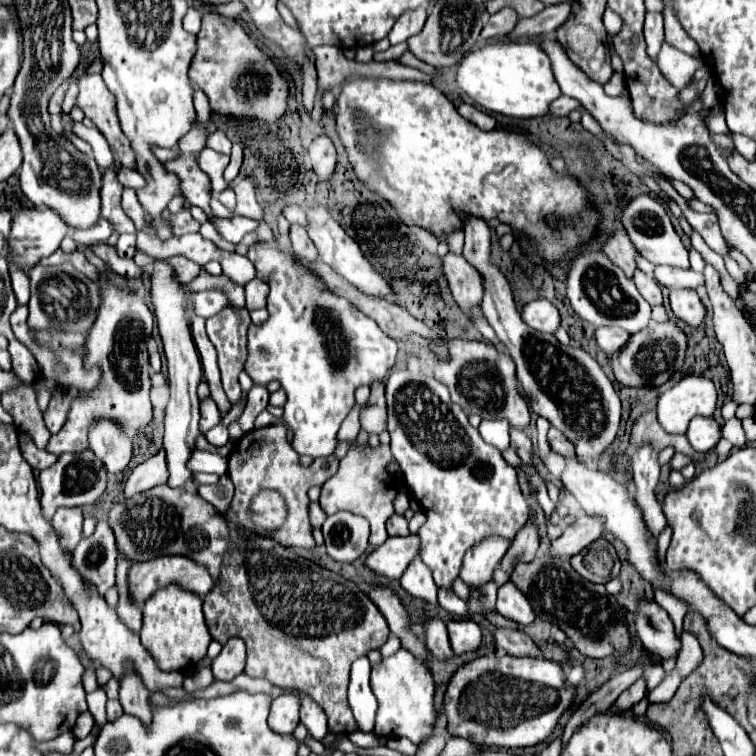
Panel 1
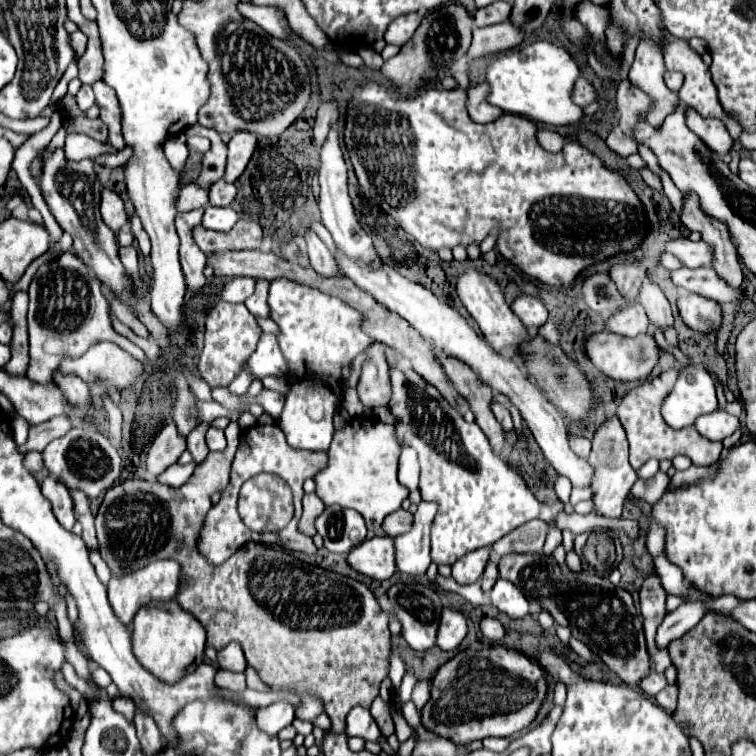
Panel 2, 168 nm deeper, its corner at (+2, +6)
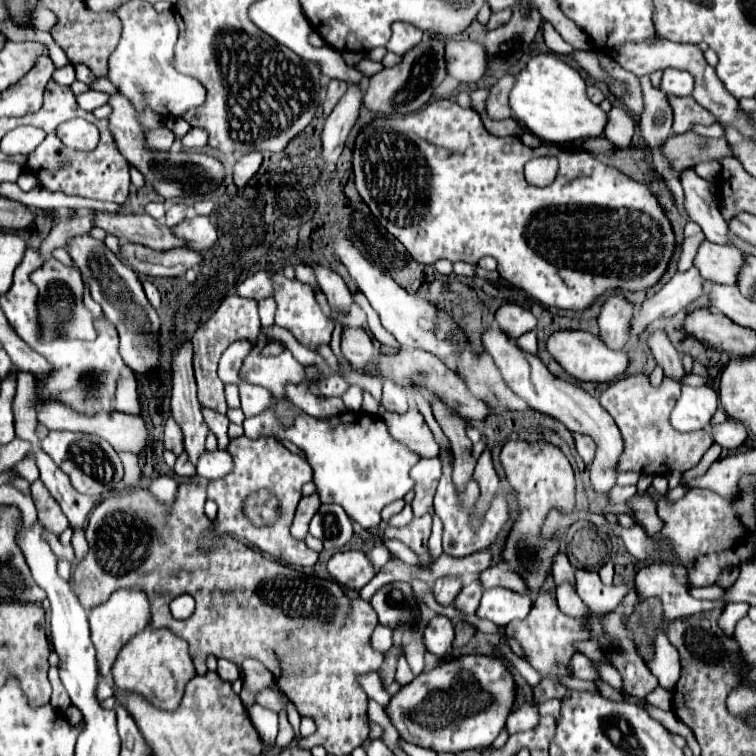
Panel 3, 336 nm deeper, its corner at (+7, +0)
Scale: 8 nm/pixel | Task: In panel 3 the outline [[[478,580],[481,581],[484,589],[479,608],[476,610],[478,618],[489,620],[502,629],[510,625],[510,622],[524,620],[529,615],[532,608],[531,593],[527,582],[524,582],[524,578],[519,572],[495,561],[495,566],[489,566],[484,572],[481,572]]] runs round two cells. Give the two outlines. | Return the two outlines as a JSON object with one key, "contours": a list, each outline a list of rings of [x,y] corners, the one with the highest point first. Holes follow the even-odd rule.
{"contours":[[[[495,561],[495,566],[489,566],[484,572],[481,572],[478,580],[481,581],[483,589],[493,587],[503,587],[516,592],[516,594],[530,595],[527,582],[524,582],[523,576],[509,567]]],[[[503,587],[484,589],[476,616],[502,629],[510,622],[524,620],[532,608],[530,595],[516,594]]]]}

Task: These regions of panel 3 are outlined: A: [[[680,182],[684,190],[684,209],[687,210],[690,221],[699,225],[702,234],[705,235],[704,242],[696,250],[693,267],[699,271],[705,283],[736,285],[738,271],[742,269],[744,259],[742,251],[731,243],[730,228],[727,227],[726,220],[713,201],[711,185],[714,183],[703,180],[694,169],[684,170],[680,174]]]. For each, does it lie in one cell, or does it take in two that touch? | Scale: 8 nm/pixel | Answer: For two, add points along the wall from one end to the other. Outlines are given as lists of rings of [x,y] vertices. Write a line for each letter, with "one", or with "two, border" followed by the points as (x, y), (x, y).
A: two, border (705, 239), (714, 243), (732, 246)

